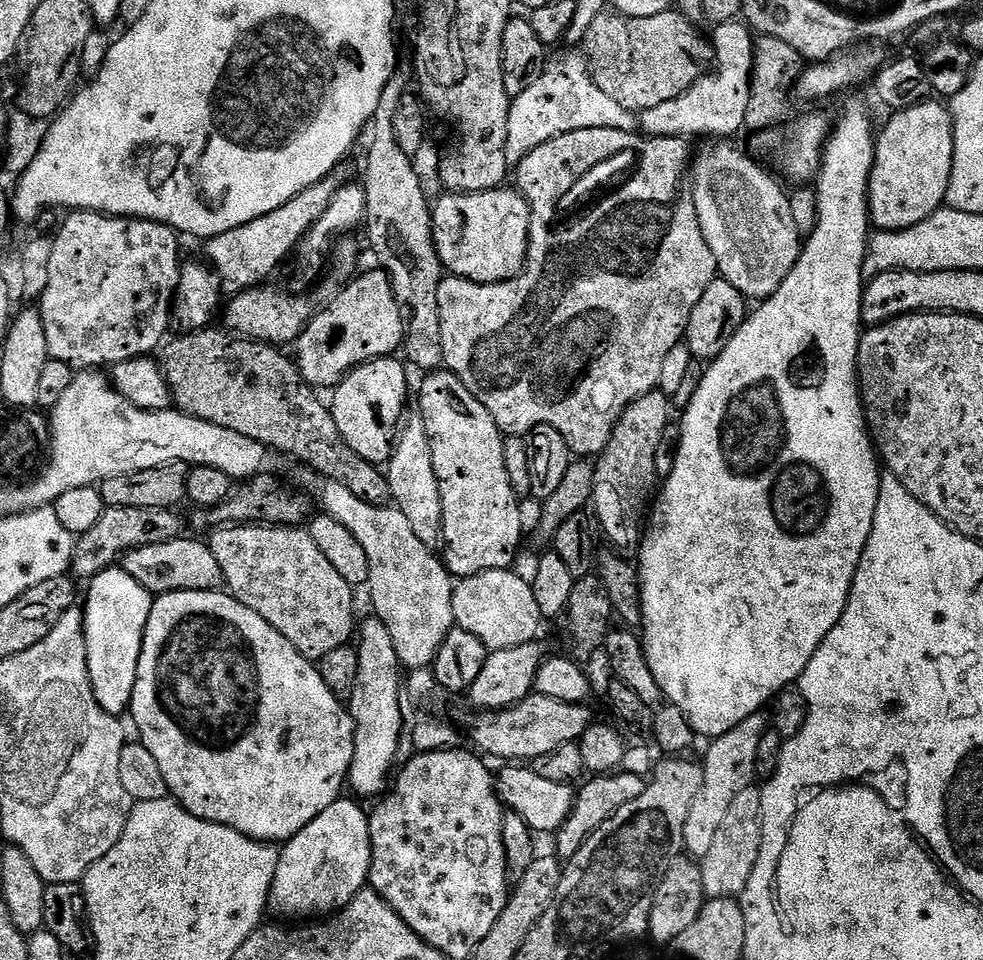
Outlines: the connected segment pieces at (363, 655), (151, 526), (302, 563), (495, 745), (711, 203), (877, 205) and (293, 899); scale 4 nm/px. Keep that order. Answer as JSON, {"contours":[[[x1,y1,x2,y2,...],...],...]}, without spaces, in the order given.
{"contours":[[[369,618,363,624,364,621,358,628,358,636,361,636,361,640,356,648,360,659,358,682,354,686,354,694,350,701,352,721,356,727,354,758,350,762,346,784,349,789,353,788,357,792,355,793,357,797,380,798,389,791,390,777,394,772,392,762,399,755,400,737,406,728,406,721,400,709,402,668,398,654,394,650,394,642,384,623]],[[105,507,102,518,98,518,98,523,92,529,86,530,74,544,72,554,71,575,77,581,88,582,107,568,113,567,123,557,124,553,132,548,141,548,142,546,154,546,167,540,181,539,184,524,180,521,179,511,170,508,110,508]],[[245,524,243,526,220,526,213,532,216,533,210,538,207,537,206,543,209,550,214,554,214,559,218,562,219,569,222,570,227,591,238,602,242,602,242,606,246,606,250,610,254,610,254,614,266,618,266,622,270,622,270,626,274,626,274,630,278,630,278,634,282,634,282,638,286,638,286,642,293,644,306,659,319,662,326,654,330,654,330,650,338,650,338,646,349,643,353,639,351,636,354,636,354,629,358,624,356,612,352,609,353,585,348,584,346,578,342,578,342,574,338,574,338,570,334,570,334,566,330,566,329,560,326,559,326,554,322,554,322,550,318,550,318,546,314,546,314,538,310,538,307,530,300,526,282,528,279,526]],[[533,694,509,708,477,711,468,724,468,736,485,757,497,756,504,760,500,762,531,762,542,754,550,754,557,746,577,743,594,722,590,709,583,704,567,704,558,698]],[[731,143,713,144,716,145,706,149,697,160,695,157,694,167,690,172,690,202,696,207,702,238,706,238,706,246,710,246,710,254,714,254,716,259,717,273,749,301,763,302,774,295,778,286,782,286,786,274,790,274,790,270,794,270,798,262,802,251,800,224,796,221,796,212,792,209,787,194,780,189,781,181,771,171,763,172,751,155,743,156,738,149,728,145]],[[932,103,895,113,875,137,876,157,868,183,868,214,873,229,900,232,918,226,918,222,933,216,948,199,954,158,952,113,945,105,943,108]],[[347,798,335,800,330,807,322,810,322,814,318,814,318,818,314,818,314,822,310,822,310,826,303,828,298,835,292,837,280,848,278,870,274,870,274,878,268,891,267,911,271,915,272,912,276,915,273,917,283,918,288,922,304,922,312,917,327,917,345,908,367,885,372,857,370,826,368,825,369,813,363,812,355,804,357,801,352,800,347,800]]]}

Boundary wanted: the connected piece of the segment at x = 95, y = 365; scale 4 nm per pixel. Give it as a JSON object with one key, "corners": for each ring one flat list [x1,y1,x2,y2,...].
{"corners":[[83,210,73,211,69,216,72,217,59,225,52,240,50,278,38,301,42,326,46,326,49,357,66,362,73,370,104,370,139,356,152,356,170,332,172,296,182,267,181,237,175,228,156,220,134,220]]}

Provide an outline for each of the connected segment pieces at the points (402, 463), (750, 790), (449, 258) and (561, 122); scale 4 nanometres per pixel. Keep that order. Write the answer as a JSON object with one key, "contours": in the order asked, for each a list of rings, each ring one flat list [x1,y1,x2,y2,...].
{"contours":[[[409,415,406,423,399,429,392,457,386,465,386,475,391,503,402,514,406,514,406,522,410,522,410,530,414,530,418,542,435,549,442,540,442,498,438,490,438,478,434,474,430,442,424,421,419,415]],[[750,786,734,797,730,811,722,826,718,826,718,834,714,834,714,843,710,846,710,854,699,861,702,870,702,886,705,897,717,900,723,896,739,897,746,882,750,882,750,874,754,874,754,866,758,862,758,854,762,846,762,798,761,789]],[[515,187,444,194,431,209,436,253,451,275,473,280,475,284,501,284,520,275,529,263,528,235,532,232,534,217]],[[568,50,562,56,545,63,539,78,516,96,508,107,506,160,510,166,520,164,522,158,544,142,559,134,582,129,618,129,635,131,638,120,614,98,607,97,592,80,588,60,583,51]]]}

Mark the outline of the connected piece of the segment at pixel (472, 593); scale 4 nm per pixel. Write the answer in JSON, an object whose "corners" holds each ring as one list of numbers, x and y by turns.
{"corners":[[507,568,490,570,477,576,463,577,453,587,452,605,454,606,455,627,470,630,489,650,513,648,531,644,540,632,542,617,538,601,527,579,515,576,515,571]]}

